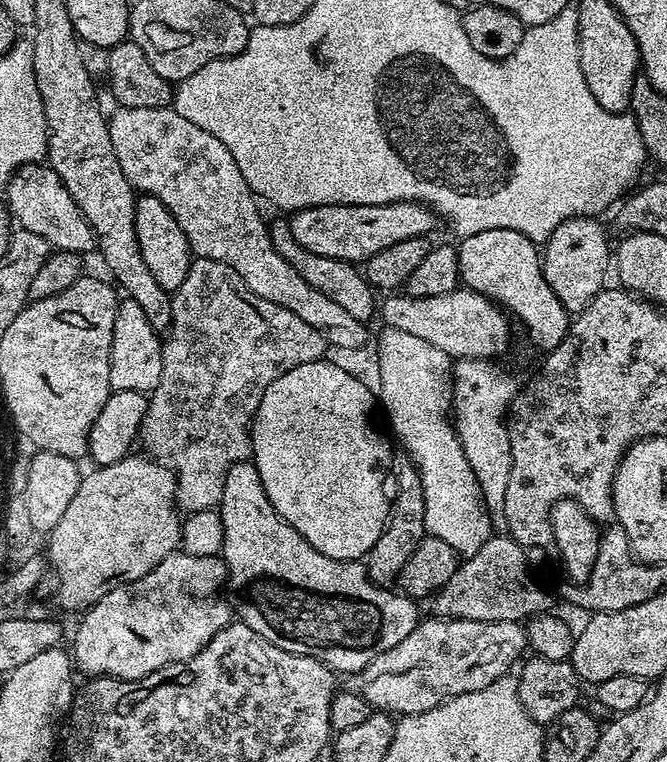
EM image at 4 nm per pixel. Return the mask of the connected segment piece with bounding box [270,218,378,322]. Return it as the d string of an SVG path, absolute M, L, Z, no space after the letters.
M287 219L271 221L270 231L274 250L278 250L278 254L282 254L282 258L286 258L286 262L290 262L290 266L294 266L294 270L298 270L298 274L302 274L302 278L306 278L306 282L310 282L314 290L322 290L326 298L338 302L338 306L342 306L342 310L348 311L353 318L368 322L371 321L371 316L377 315L377 293L368 283L367 275L357 265L348 264L338 258L322 258L322 254L310 254L310 250L294 242L294 234L290 230Z

